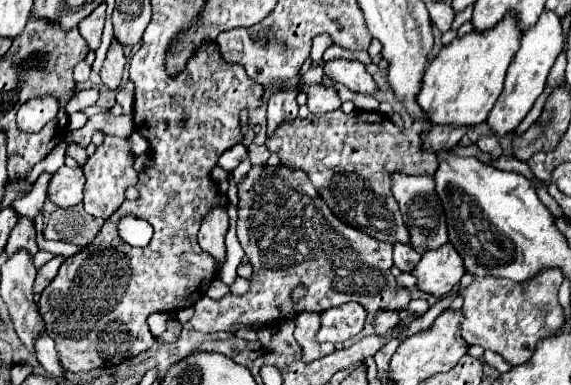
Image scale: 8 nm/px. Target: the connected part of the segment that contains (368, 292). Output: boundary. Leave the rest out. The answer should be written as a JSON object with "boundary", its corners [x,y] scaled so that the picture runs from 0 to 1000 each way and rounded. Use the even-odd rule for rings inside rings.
{"boundary":[[[441,431],[434,457],[417,473],[417,577],[413,577],[413,613],[420,639],[427,644],[445,712],[438,722],[438,748],[431,764],[406,764],[399,758],[385,779],[371,779],[354,769],[340,790],[340,821],[333,831],[336,852],[347,862],[403,862],[410,868],[420,847],[441,852],[445,842],[455,847],[490,847],[508,810],[553,810],[564,816],[574,800],[606,790],[606,784],[630,784],[644,816],[658,816],[665,800],[704,805],[718,784],[718,758],[694,753],[694,722],[687,717],[687,639],[634,608],[595,577],[581,545],[571,535],[550,478],[529,442],[515,442],[504,431]],[[529,743],[536,764],[525,779],[511,779],[515,748]]]}

